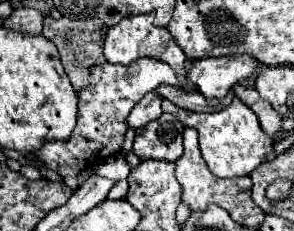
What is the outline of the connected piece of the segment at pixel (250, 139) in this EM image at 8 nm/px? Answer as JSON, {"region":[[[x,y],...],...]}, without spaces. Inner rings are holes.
{"region":[[[234,97],[232,103],[218,113],[192,113],[192,111],[176,107],[174,103],[166,99],[162,101],[162,111],[172,113],[182,125],[194,127],[198,131],[202,157],[208,169],[218,177],[250,175],[252,169],[256,169],[264,161],[264,155],[272,151],[272,139],[260,129],[256,113],[244,107],[244,103],[238,97]]]}

